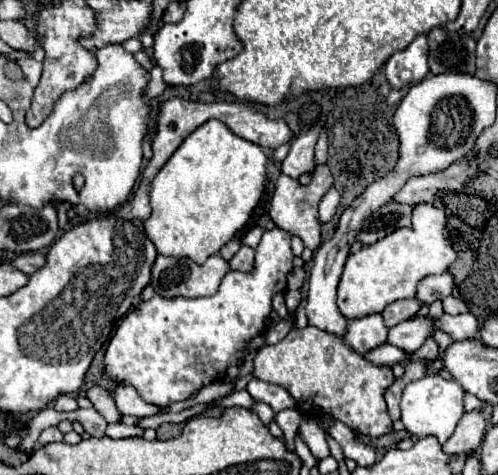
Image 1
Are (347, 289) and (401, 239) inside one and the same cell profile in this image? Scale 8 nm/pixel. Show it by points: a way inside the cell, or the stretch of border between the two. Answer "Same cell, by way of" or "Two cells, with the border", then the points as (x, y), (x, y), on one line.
Same cell, by way of (357, 291), (367, 280), (377, 274)

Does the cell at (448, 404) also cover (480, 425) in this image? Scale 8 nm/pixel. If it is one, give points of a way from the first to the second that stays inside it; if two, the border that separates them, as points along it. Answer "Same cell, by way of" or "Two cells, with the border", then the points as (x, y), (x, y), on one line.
Two cells, with the border (442, 445), (452, 436), (465, 411)

